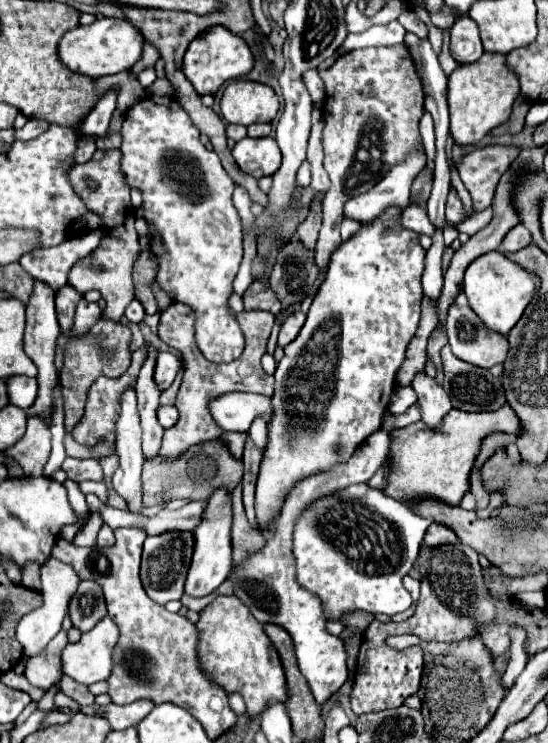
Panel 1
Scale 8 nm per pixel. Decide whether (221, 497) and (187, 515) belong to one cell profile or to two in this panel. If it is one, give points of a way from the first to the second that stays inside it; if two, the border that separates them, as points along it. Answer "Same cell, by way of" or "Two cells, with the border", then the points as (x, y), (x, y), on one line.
Two cells, with the border (192, 531), (193, 527), (196, 527), (197, 523), (200, 523), (201, 511), (204, 511), (205, 508), (204, 502)

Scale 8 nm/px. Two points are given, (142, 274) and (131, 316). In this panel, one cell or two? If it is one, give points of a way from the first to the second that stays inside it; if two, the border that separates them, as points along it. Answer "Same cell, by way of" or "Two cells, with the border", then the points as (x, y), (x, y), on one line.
Two cells, with the border (135, 299), (140, 300), (140, 302), (145, 306), (146, 314)

